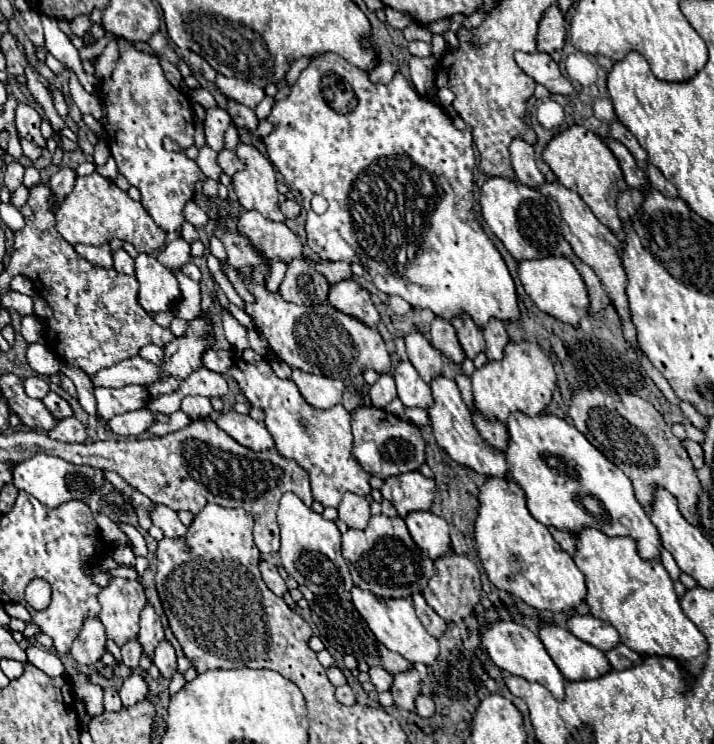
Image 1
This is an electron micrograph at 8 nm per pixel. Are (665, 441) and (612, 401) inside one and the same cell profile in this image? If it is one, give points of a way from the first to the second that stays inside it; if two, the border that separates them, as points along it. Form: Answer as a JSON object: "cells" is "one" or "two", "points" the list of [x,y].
{"cells":"one","points":[[639,423]]}

